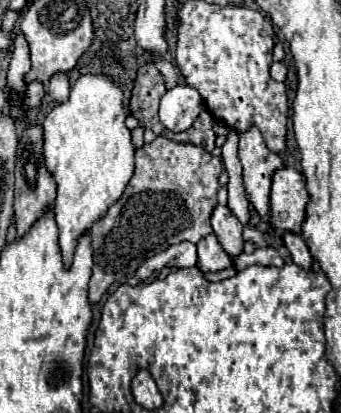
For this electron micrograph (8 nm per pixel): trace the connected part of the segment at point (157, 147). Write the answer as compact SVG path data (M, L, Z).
M156 137L150 145L140 147L136 151L136 169L126 191L90 229L94 249L90 303L98 303L112 283L134 277L136 269L146 259L166 251L170 245L182 241L198 243L210 235L210 211L218 205L216 193L220 189L220 173L220 157L196 145Z

